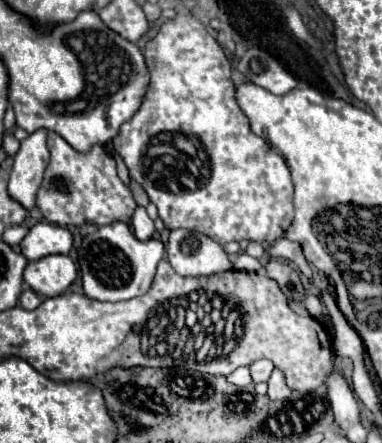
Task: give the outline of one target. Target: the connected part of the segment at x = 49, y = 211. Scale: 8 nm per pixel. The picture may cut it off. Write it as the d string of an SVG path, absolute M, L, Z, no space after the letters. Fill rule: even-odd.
M50 132L48 150L50 162L36 194L36 206L48 222L58 226L104 226L108 222L132 220L136 210L132 192L120 182L116 174L116 160L102 146L94 146L90 152L80 154L62 136Z

